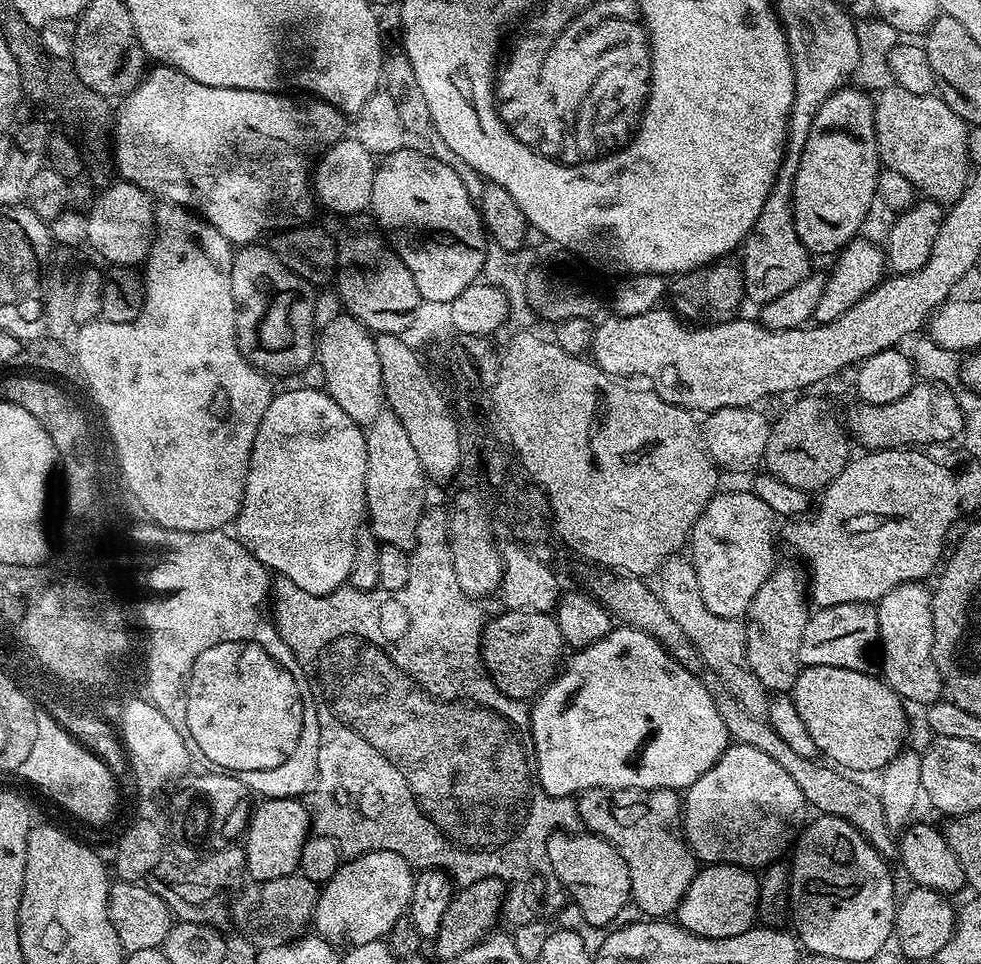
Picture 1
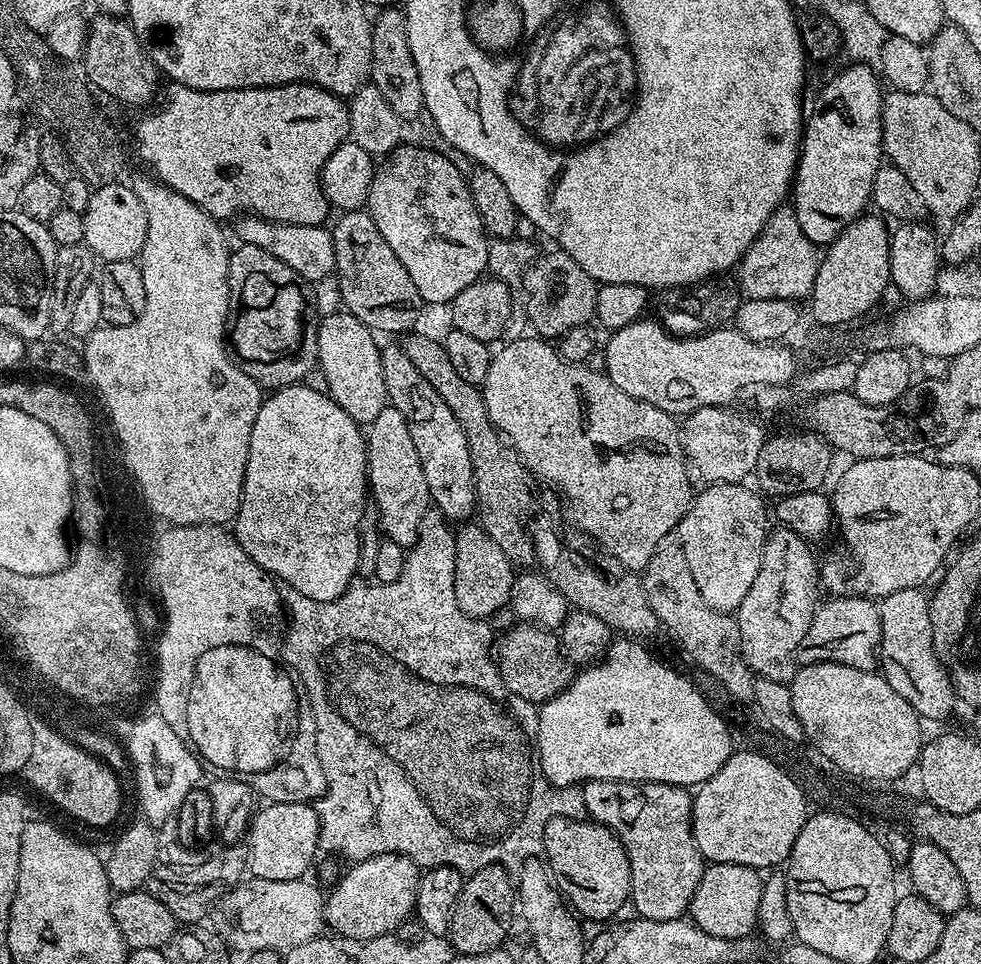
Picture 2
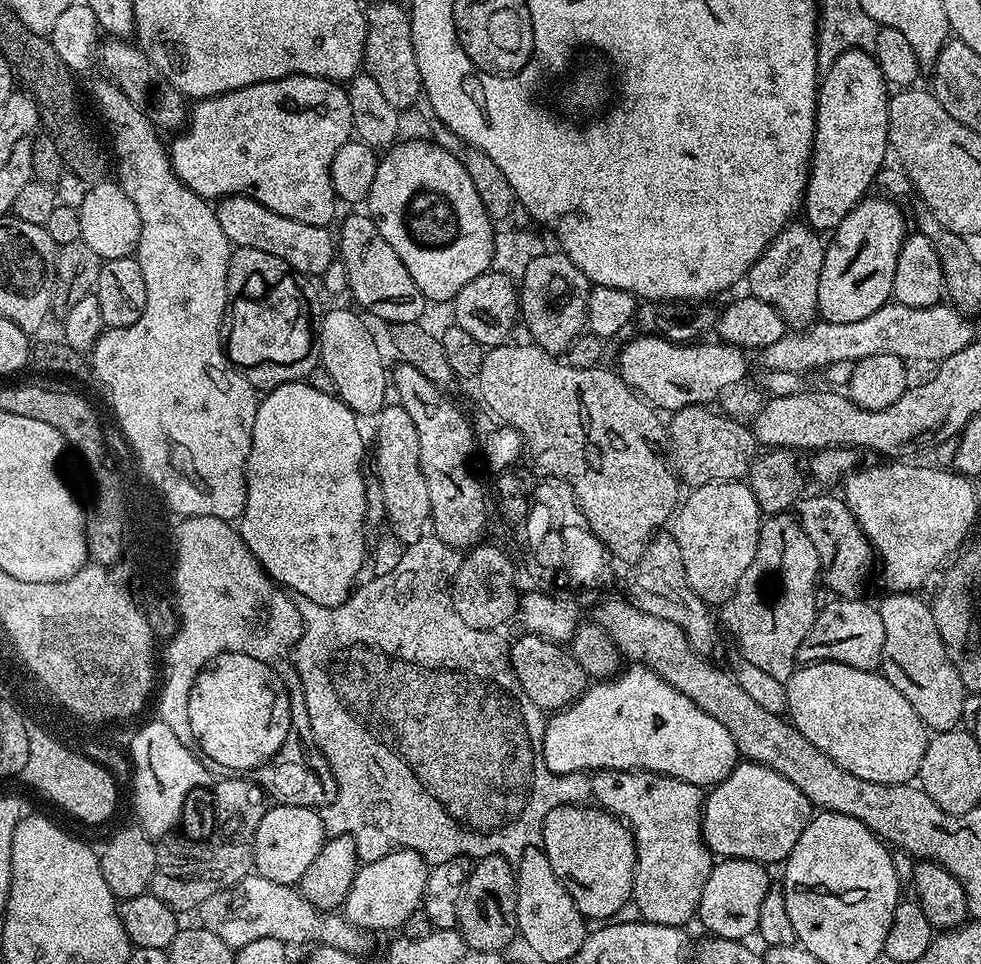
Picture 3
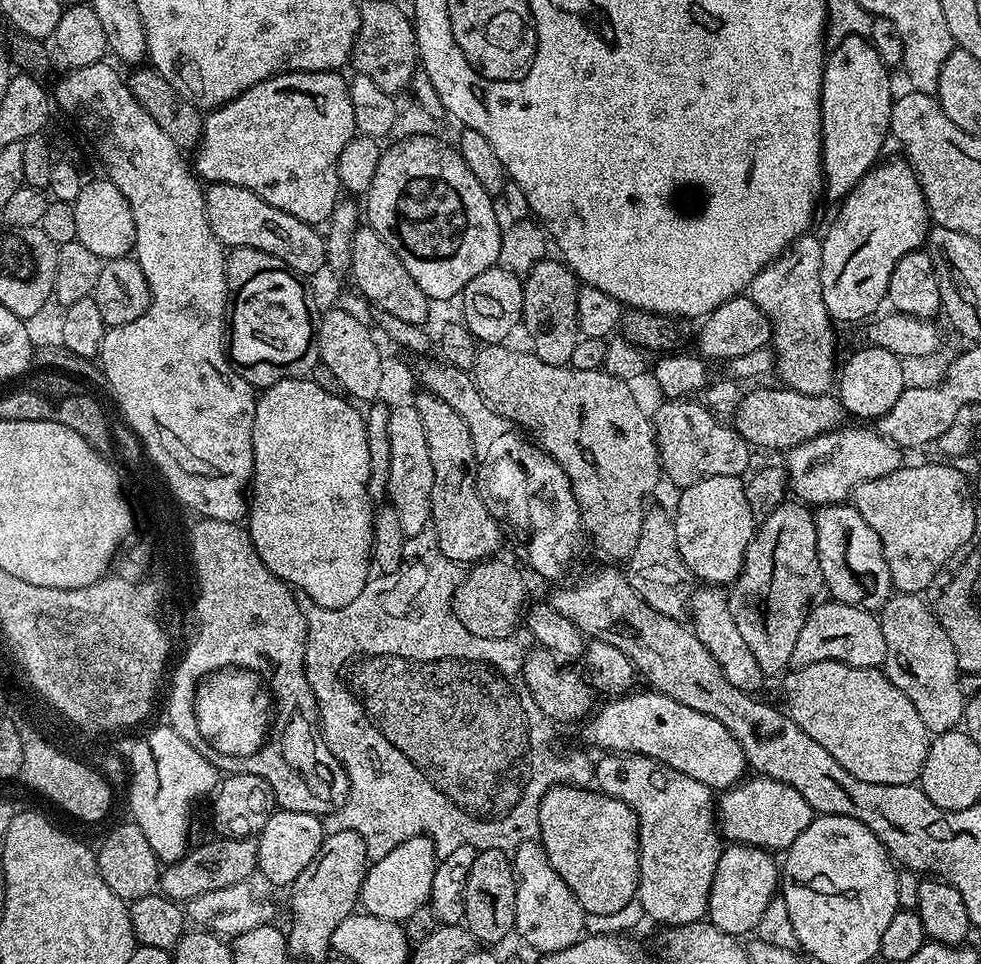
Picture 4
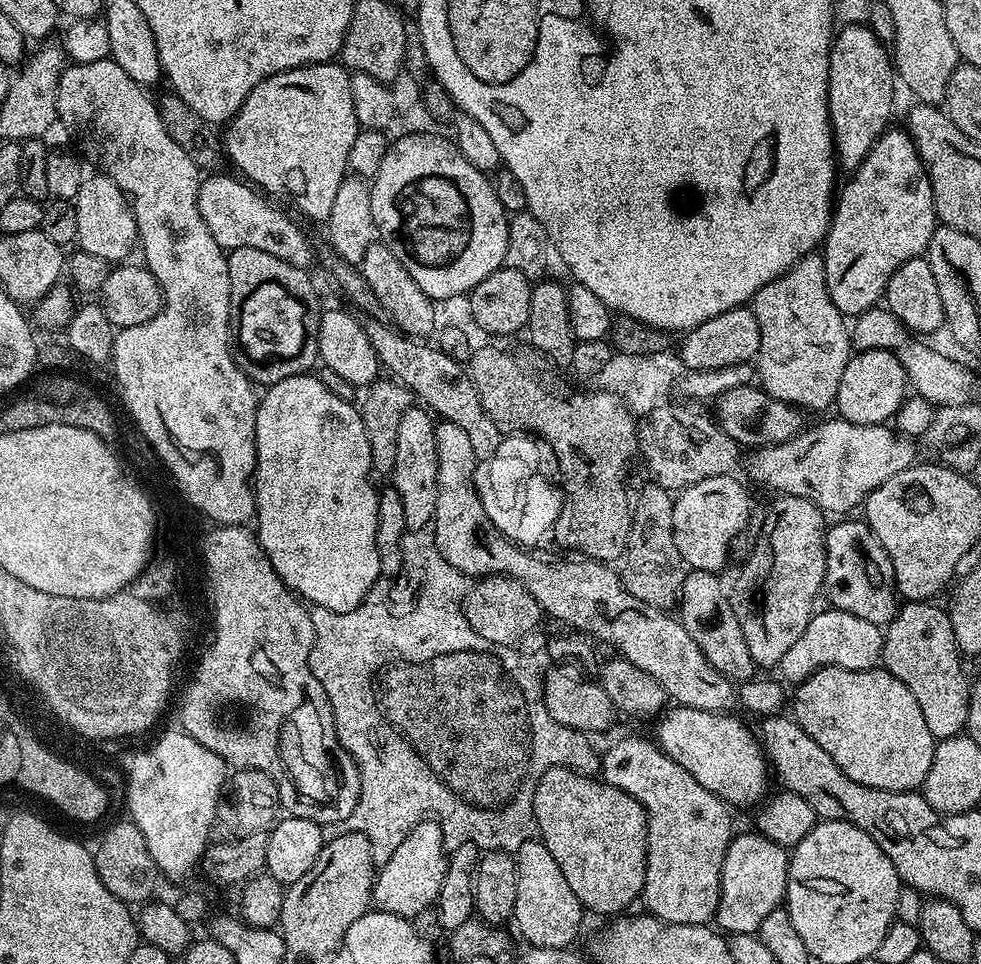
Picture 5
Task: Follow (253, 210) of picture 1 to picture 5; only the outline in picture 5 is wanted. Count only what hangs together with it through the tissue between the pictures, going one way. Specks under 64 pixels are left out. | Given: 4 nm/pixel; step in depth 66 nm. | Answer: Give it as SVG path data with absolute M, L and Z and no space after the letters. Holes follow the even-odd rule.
M329 62L327 64L303 64L301 68L291 68L285 72L274 74L262 82L258 82L258 86L254 86L254 90L250 90L246 102L242 102L236 117L233 120L229 120L223 129L222 147L227 159L229 161L232 159L240 167L241 173L239 172L239 175L247 183L259 189L261 193L267 194L272 198L281 196L282 199L289 200L302 215L309 216L312 220L320 220L320 222L327 221L330 210L334 206L334 197L338 194L338 186L342 186L342 182L349 175L348 159L350 158L350 146L354 146L354 138L362 131L358 118L354 114L354 94L350 94L351 81L352 77L343 64Z

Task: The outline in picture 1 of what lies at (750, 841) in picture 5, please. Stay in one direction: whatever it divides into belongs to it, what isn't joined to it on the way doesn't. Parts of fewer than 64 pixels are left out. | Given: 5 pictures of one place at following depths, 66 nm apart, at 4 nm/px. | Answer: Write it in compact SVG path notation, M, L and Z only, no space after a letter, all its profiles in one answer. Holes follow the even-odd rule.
M709 864L697 871L696 877L690 882L690 890L682 898L674 916L680 927L706 938L730 938L730 934L742 934L742 930L753 927L757 923L759 879L749 869L740 868L736 864Z

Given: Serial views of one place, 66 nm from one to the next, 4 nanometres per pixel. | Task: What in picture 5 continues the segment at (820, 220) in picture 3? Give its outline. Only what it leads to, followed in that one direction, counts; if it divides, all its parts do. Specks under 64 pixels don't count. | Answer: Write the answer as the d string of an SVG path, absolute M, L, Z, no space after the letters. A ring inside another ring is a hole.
M862 24L843 25L835 33L830 50L830 78L828 79L828 109L832 123L832 147L836 150L836 159L841 169L855 170L870 154L870 146L889 127L892 116L892 95L898 89L894 79L894 60L886 47L867 26Z

